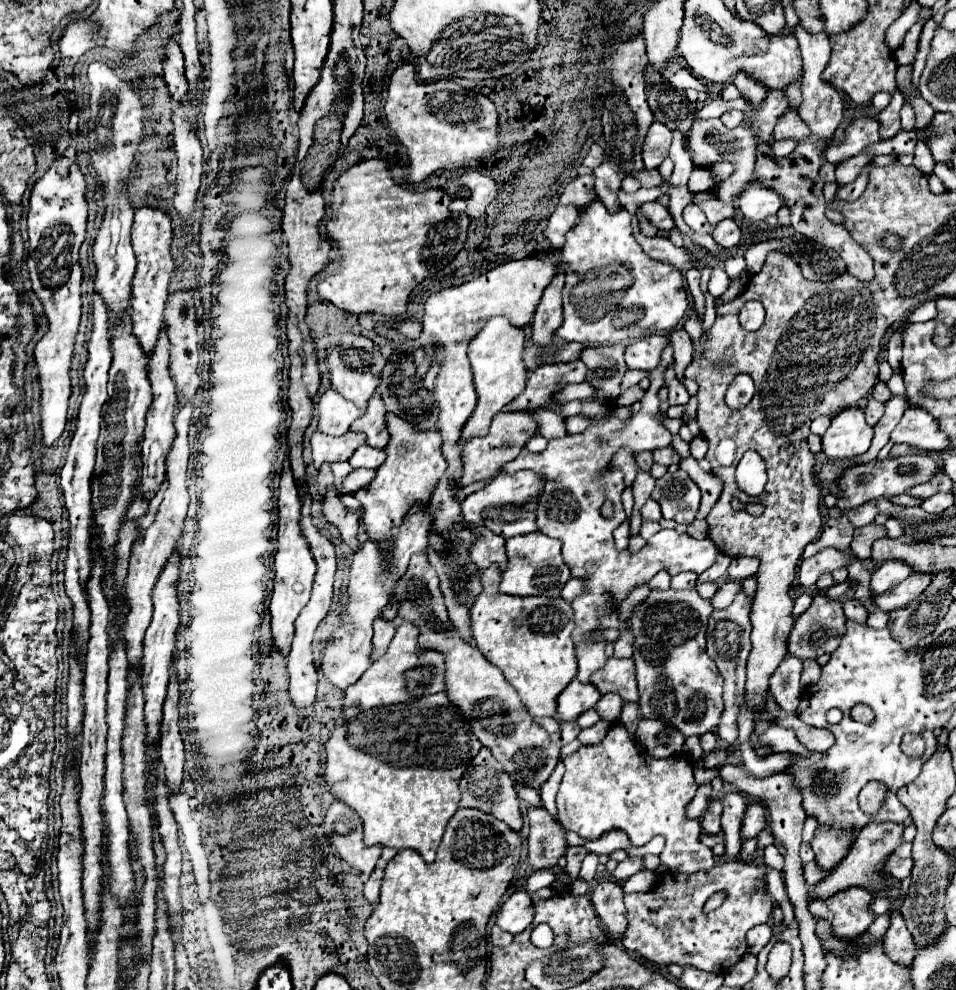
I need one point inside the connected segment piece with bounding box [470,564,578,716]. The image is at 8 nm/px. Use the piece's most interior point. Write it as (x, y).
(530, 639)

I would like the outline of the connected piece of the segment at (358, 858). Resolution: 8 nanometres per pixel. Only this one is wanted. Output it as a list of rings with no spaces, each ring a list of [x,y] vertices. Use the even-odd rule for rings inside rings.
[[[334,800],[326,812],[326,824],[328,830],[324,834],[336,854],[360,874],[370,876],[380,858],[382,846],[366,847],[362,844],[362,822],[358,814],[346,804]]]

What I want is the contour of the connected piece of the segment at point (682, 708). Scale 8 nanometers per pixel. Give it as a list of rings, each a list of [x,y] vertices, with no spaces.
[[[694,588],[650,590],[650,594],[640,606],[634,608],[628,620],[636,638],[632,660],[636,666],[636,680],[640,690],[640,714],[642,718],[666,718],[666,724],[674,724],[684,736],[712,732],[718,726],[718,718],[722,714],[722,676],[706,654],[706,628],[712,610],[712,600],[700,598]]]

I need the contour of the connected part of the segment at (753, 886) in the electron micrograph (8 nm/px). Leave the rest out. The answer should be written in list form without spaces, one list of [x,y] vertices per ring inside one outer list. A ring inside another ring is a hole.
[[[722,860],[708,872],[696,872],[696,874],[666,874],[662,880],[654,884],[652,890],[640,892],[640,894],[624,894],[626,904],[626,916],[628,926],[622,936],[622,944],[630,952],[640,952],[644,958],[658,962],[658,964],[680,964],[680,966],[696,966],[706,972],[728,972],[732,966],[740,962],[740,958],[746,954],[746,932],[758,924],[768,922],[772,914],[772,898],[764,892],[764,870],[754,864],[744,864],[740,860]],[[724,890],[726,900],[720,908],[712,912],[704,912],[704,902],[710,898],[712,892]]]

